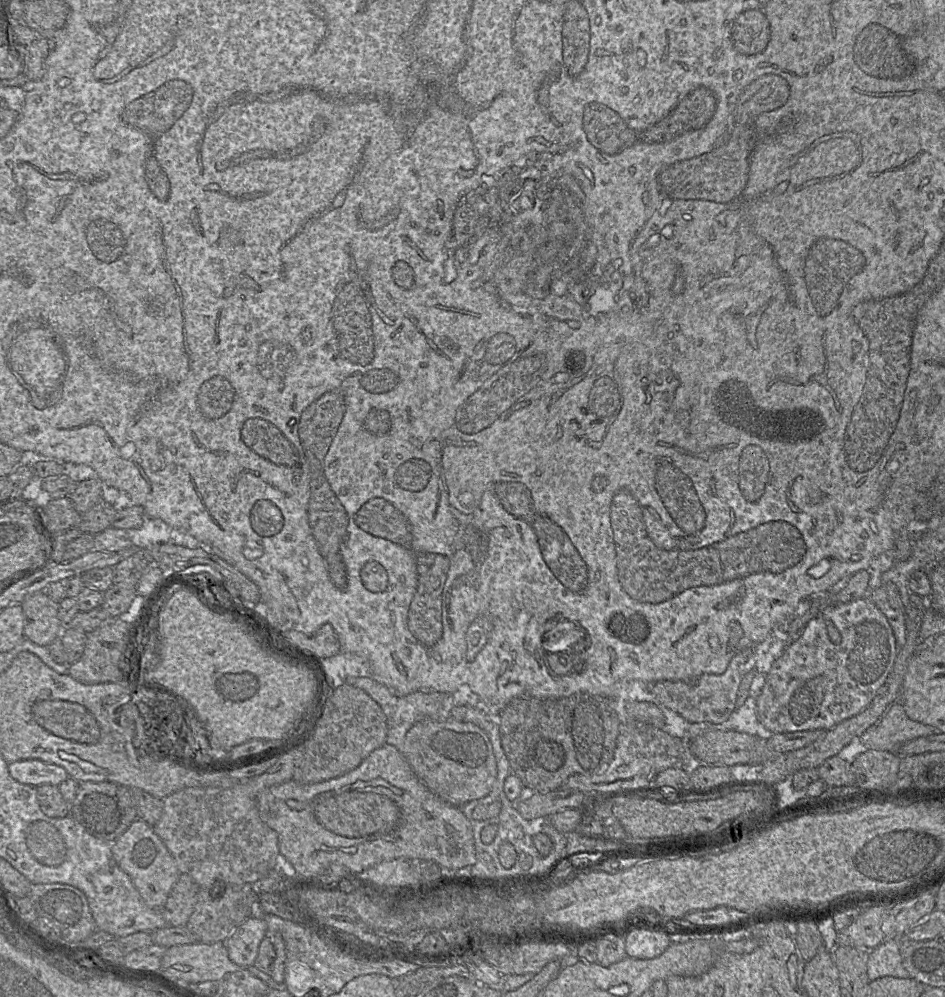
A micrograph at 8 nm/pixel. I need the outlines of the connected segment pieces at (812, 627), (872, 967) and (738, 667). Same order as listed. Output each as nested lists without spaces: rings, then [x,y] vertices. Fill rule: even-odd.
[[[861,598],[848,603],[826,604],[818,615],[808,622],[801,637],[789,644],[773,663],[757,699],[757,718],[773,734],[832,729],[870,704],[889,676],[897,653],[896,640],[890,623],[870,599]],[[829,626],[839,632],[841,636],[839,644],[830,641]]]
[[[886,939],[877,948],[870,950],[867,973],[870,981],[880,977],[910,978],[902,963],[901,942],[899,939]]]
[[[744,650],[734,655],[722,674],[703,674],[692,681],[660,680],[647,685],[661,705],[685,720],[691,723],[721,724],[735,710],[738,687],[745,675],[745,664],[753,653],[754,650]]]

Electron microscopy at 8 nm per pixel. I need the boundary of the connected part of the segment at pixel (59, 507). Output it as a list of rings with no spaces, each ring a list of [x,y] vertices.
[[[70,497],[51,499],[40,510],[43,528],[54,539],[58,533],[77,527],[81,520]]]

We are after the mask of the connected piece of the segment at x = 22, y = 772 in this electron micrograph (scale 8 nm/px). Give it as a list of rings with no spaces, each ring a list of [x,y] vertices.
[[[38,759],[12,762],[8,764],[8,769],[14,780],[34,787],[40,785],[58,786],[69,777],[61,766],[45,763]]]

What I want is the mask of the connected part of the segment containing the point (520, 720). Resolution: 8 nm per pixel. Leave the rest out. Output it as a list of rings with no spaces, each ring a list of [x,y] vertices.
[[[583,692],[557,699],[521,696],[510,700],[499,715],[501,744],[511,771],[535,793],[554,791],[575,774],[603,773],[613,759],[620,721],[606,697]]]

